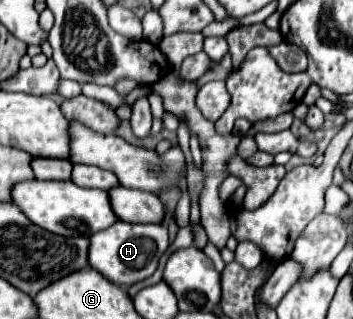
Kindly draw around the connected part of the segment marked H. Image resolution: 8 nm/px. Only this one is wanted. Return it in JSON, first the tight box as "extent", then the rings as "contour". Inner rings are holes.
{"extent":[91,221,169,287],"contour":[[[117,221],[109,229],[97,231],[91,237],[91,267],[97,269],[103,277],[119,287],[131,287],[137,281],[151,277],[157,271],[159,259],[167,253],[169,237],[165,225],[133,225],[125,221]]]}

